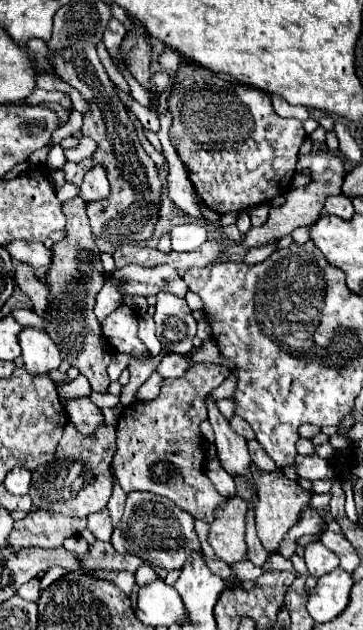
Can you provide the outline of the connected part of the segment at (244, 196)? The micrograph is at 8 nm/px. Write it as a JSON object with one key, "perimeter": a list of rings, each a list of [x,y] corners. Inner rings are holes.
{"perimeter":[[[184,61],[174,79],[168,109],[174,115],[174,123],[170,129],[172,145],[176,147],[184,165],[188,167],[190,181],[194,183],[196,193],[212,211],[240,213],[254,205],[268,203],[276,195],[282,195],[290,189],[298,161],[298,149],[304,141],[306,131],[298,119],[278,117],[270,103],[270,97],[260,89],[228,83],[224,79],[218,79],[212,71],[204,67],[192,69]]]}

